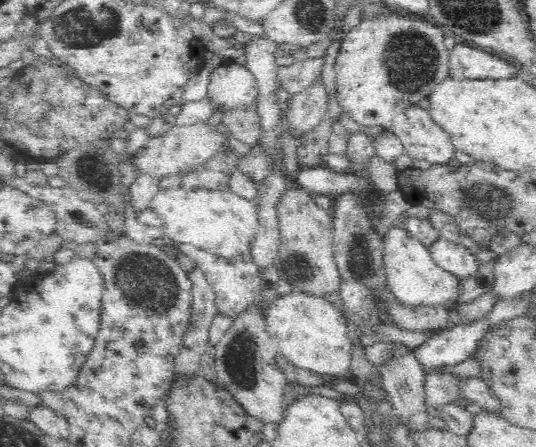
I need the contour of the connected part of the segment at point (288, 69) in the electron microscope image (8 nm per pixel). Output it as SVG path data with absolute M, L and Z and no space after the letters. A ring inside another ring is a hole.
M311 57L304 60L296 60L287 66L276 66L276 78L281 87L288 93L297 95L298 91L310 86L311 82L321 78L321 72L325 63L324 57Z

